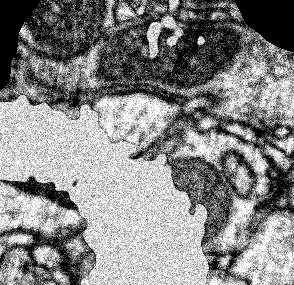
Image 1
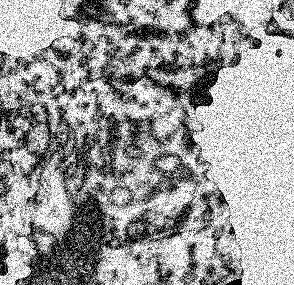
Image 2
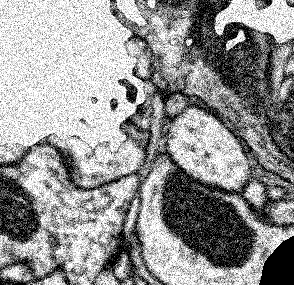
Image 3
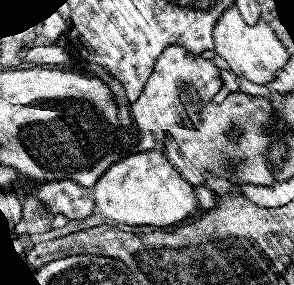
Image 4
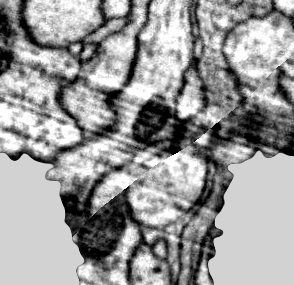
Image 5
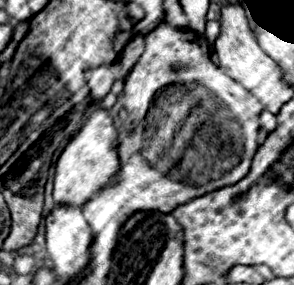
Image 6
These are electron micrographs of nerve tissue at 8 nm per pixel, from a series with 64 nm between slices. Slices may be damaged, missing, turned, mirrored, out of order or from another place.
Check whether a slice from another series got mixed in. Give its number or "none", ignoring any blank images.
2

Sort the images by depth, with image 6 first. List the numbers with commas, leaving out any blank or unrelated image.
6, 1, 4, 3, 5

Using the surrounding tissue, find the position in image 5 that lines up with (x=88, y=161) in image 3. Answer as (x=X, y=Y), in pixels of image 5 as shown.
(x=79, y=91)

